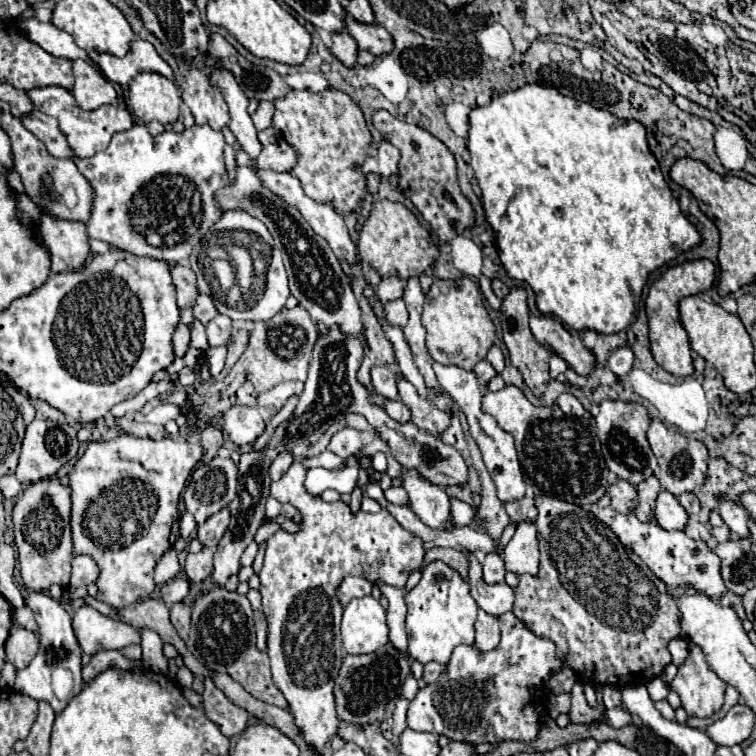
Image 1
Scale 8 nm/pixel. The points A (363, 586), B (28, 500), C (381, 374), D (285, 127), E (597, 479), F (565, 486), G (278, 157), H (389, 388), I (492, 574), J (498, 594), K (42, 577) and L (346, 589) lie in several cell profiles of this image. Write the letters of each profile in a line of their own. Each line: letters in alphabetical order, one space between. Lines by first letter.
A L
B K
C H
D
E F
G
I
J

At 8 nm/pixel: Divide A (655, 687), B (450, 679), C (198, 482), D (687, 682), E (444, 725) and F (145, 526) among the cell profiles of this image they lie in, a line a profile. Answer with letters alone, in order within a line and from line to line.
A
B E
C
D
F

